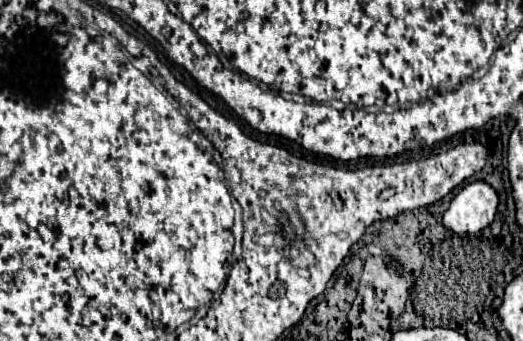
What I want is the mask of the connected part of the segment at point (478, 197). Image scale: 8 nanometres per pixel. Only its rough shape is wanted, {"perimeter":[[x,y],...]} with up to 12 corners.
{"perimeter":[[487,181],[465,185],[443,215],[453,233],[495,221],[499,195]]}

